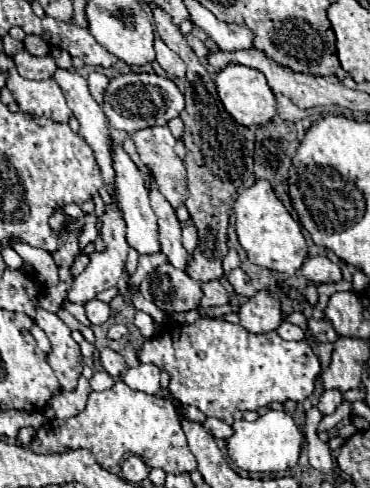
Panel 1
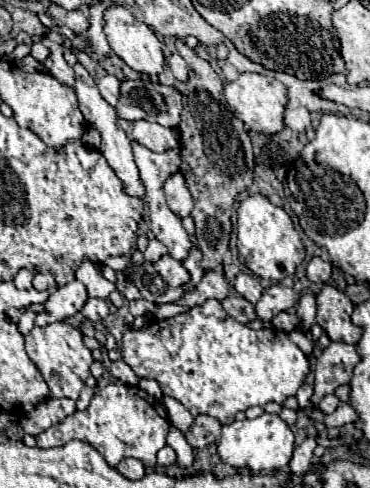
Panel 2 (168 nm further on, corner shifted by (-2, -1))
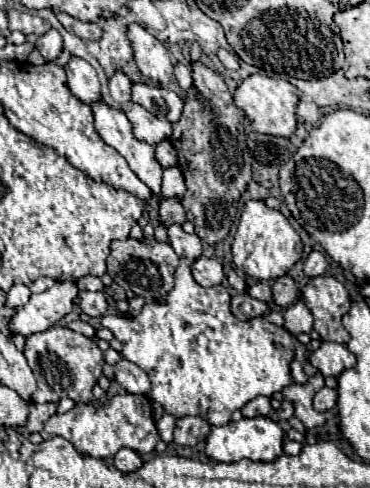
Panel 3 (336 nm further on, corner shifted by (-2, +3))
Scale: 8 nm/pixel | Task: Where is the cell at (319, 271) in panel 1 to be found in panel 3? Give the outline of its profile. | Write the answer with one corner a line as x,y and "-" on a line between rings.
313,251
313,253
307,257
303,271
305,271
305,275
307,275
307,277
319,277
319,275
323,275
323,273
325,273
327,265
329,265
329,263
327,263
325,255
323,255
323,253
319,253
319,251

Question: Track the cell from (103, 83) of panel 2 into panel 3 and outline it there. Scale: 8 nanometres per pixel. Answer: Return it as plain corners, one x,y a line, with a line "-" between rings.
117,71
109,79
109,91
111,91
111,97
117,103
127,103
131,99
131,81
129,81
129,77
125,73

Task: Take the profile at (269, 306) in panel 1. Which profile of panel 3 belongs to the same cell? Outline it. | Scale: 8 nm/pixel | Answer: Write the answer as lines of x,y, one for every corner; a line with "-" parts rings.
283,275
273,281
273,303
281,309
289,307
297,299
297,287
295,281
289,275

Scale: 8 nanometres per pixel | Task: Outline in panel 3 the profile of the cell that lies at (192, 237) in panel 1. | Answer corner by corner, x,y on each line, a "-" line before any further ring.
181,259
175,271
175,287
167,293
165,303
145,305
137,317
125,319
119,315
101,317
101,325
111,329
115,339
123,343
121,355
139,365
151,379
151,399
157,401
167,413
179,417
201,415
211,425
225,425
231,421
235,409
257,395
271,397
293,383
289,363
295,357
293,335
285,327
269,323
265,317
239,321
229,309
229,291
225,287
201,287
191,275
191,259

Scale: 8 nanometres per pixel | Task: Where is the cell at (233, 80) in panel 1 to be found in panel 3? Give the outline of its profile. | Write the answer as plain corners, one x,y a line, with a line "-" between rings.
249,75
243,79
235,93
233,93
233,103
245,113
245,117
251,123
251,129
257,133
267,133
267,135
279,135
279,137
289,137
295,131
297,119
295,119
295,107
299,101
299,89
293,87
289,81
281,79
271,79
265,75

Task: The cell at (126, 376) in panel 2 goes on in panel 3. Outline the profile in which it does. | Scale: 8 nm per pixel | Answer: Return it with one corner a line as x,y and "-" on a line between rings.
121,359
115,365
115,379
129,393
149,395
149,391
151,391
151,383
149,383
147,373
141,367
137,367
135,363
127,361
127,359

